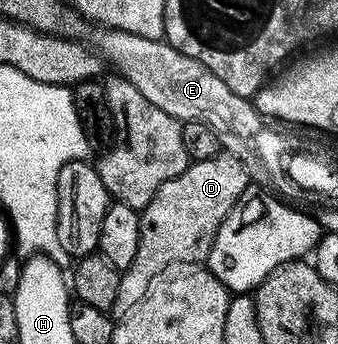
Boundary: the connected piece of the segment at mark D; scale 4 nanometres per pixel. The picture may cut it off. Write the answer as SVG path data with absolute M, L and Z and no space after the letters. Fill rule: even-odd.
M228 153L209 157L209 161L191 163L185 173L173 177L173 181L165 181L140 214L141 245L137 245L133 265L120 274L114 314L121 316L133 309L137 301L147 296L156 275L170 263L203 263L211 251L221 221L225 221L229 209L233 209L247 186L249 180L245 165Z

